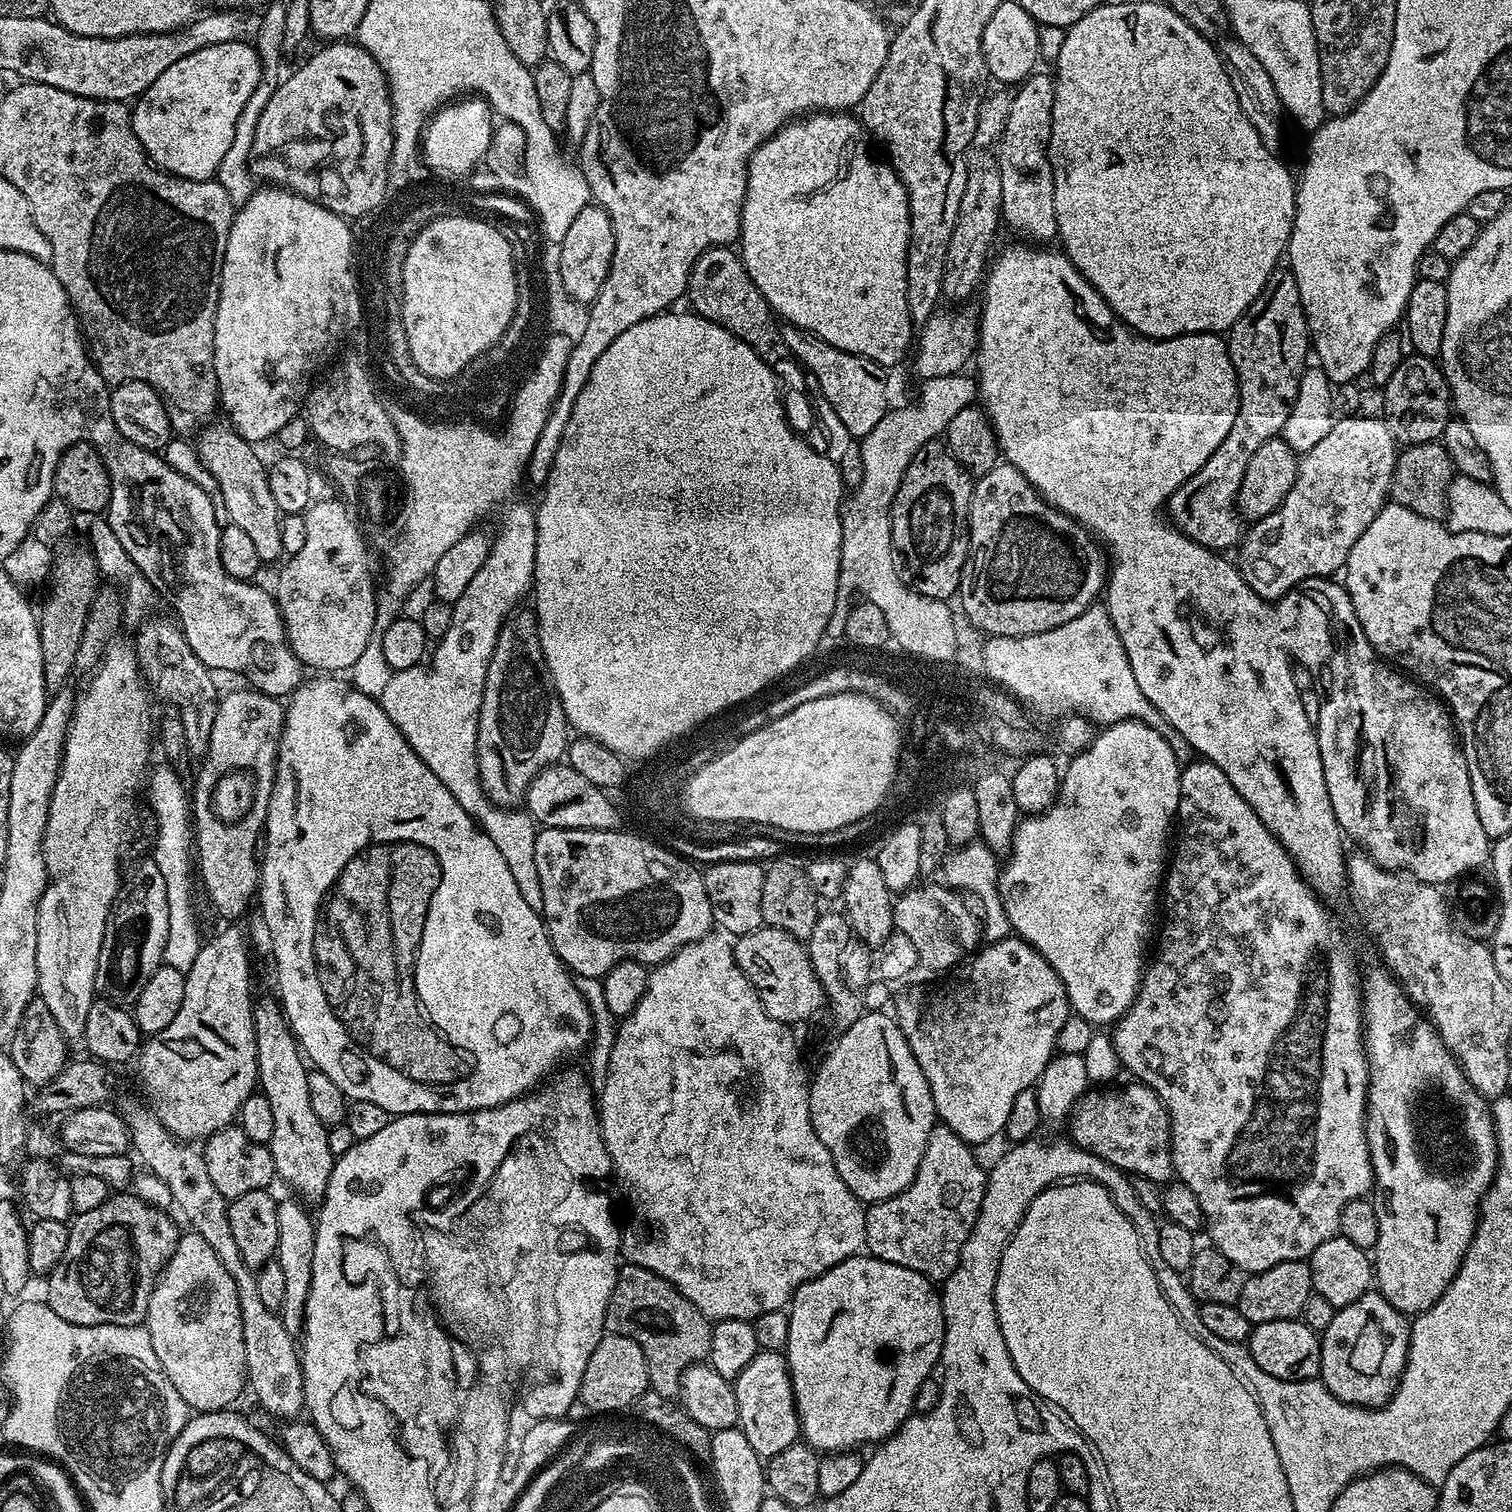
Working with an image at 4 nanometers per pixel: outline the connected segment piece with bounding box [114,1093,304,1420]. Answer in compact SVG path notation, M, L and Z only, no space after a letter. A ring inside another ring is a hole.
M120 1093L115 1097L114 1108L130 1127L131 1145L135 1155L149 1170L164 1180L173 1200L190 1219L191 1229L199 1233L218 1254L227 1273L234 1278L238 1290L239 1310L242 1311L243 1342L246 1345L248 1386L259 1404L268 1412L292 1420L304 1408L304 1379L301 1374L299 1351L292 1335L286 1330L279 1315L267 1309L259 1295L255 1271L245 1264L238 1244L230 1230L228 1201L218 1193L211 1181L203 1153L191 1143L179 1140L157 1118L155 1111L144 1108L141 1100L132 1094ZM139 1155L139 1156L138 1156Z

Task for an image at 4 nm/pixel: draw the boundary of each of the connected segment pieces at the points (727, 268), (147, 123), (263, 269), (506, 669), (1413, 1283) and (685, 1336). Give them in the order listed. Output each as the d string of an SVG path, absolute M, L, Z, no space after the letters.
M725 246L703 252L691 270L686 296L687 299L690 298L689 305L697 315L730 330L740 341L746 342L759 353L768 364L774 365L790 356L772 309L765 296L754 286L744 268L743 260L733 249Z
M243 40L206 46L202 50L194 50L194 54L186 54L186 58L178 58L174 66L166 66L166 70L154 78L154 82L139 96L131 109L134 134L138 142L142 142L144 153L157 168L173 176L191 180L213 179L234 139L238 116L247 99L259 86L261 77L259 54L251 43Z
M264 186L259 190L252 193L249 201L246 202L241 208L235 209L232 225L230 226L230 234L228 235L228 241L226 242L226 254L224 255L224 261L222 262L222 274L220 275L220 293L218 294L218 310L216 311L216 317L214 318L214 370L216 371L216 391L218 393L218 404L224 412L228 415L227 423L242 437L243 440L249 442L257 442L256 440L269 440L271 441L275 437L278 430L282 430L282 426L286 426L286 422L290 422L290 418L294 418L302 408L302 405L310 391L310 385L313 383L312 375L323 366L324 363L331 361L335 357L335 353L332 351L332 347L336 347L334 336L339 333L339 327L342 326L343 320L349 320L351 315L355 312L360 312L362 305L358 299L356 299L355 287L350 286L350 280L357 278L358 272L354 267L354 246L346 241L340 242L320 242L320 215L322 215L322 209L320 205L315 204L313 200L307 200L304 196L299 196L297 192L290 192L286 188L279 186Z
M532 610L520 611L513 611L511 616L507 616L502 630L498 630L498 642L494 646L490 666L486 670L476 743L478 774L482 790L492 804L505 810L515 809L525 803L533 778L543 768L557 763L567 753L570 743L570 725L562 710L562 702L552 686L552 679L548 676L548 667L544 665L536 613Z
M1383 966L1372 968L1362 976L1362 1027L1364 1030L1364 1053L1368 1056L1368 1099L1364 1114L1364 1129L1368 1139L1368 1149L1372 1159L1372 1178L1374 1181L1374 1203L1377 1212L1378 1238L1374 1249L1374 1284L1380 1295L1390 1302L1399 1312L1412 1318L1430 1310L1450 1286L1464 1252L1472 1245L1472 1235L1476 1233L1476 1221L1480 1219L1480 1201L1488 1193L1496 1173L1498 1153L1496 1151L1496 1121L1492 1119L1492 1109L1486 1097L1474 1090L1460 1069L1460 1063L1452 1057L1450 1050L1442 1042L1432 1021L1417 1005L1413 1004L1400 987L1399 980Z
M625 1263L619 1269L612 1297L606 1306L604 1327L609 1333L625 1336L638 1342L638 1346L642 1346L642 1354L646 1358L648 1367L649 1385L659 1393L666 1394L669 1393L668 1390L679 1389L680 1376L684 1371L691 1364L699 1364L707 1361L708 1358L708 1334L710 1331L708 1317L702 1315L698 1306L694 1306L688 1301L668 1280L664 1280L658 1274L637 1264Z

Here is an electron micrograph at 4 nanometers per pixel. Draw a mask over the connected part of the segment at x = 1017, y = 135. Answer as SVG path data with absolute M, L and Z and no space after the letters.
M1033 74L1015 89L1010 106L1010 118L1006 118L1006 134L1000 143L1000 173L1002 174L1002 206L1000 215L1003 223L1017 232L1017 237L1032 242L1057 239L1056 215L1054 214L1054 182L1052 167L1048 161L1048 143L1052 137L1052 111L1056 97L1056 81L1051 75Z

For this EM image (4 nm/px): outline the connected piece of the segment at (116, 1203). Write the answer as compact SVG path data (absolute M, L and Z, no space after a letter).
M112 1194L108 1199L102 1202L102 1206L98 1206L94 1210L86 1210L79 1213L71 1221L68 1229L68 1241L66 1242L66 1254L62 1254L62 1262L58 1262L58 1266L54 1266L54 1270L47 1273L48 1280L48 1296L46 1302L50 1306L50 1310L54 1310L54 1314L58 1314L58 1318L62 1318L71 1324L78 1326L102 1326L103 1324L113 1324L114 1326L134 1326L135 1324L143 1325L148 1315L148 1303L150 1302L150 1294L156 1288L156 1281L159 1280L164 1267L170 1262L170 1258L174 1254L176 1244L180 1241L182 1235L181 1229L176 1229L176 1224L163 1212L160 1208L155 1208L152 1204L147 1204L144 1200L139 1200L136 1196L124 1196L128 1194Z

